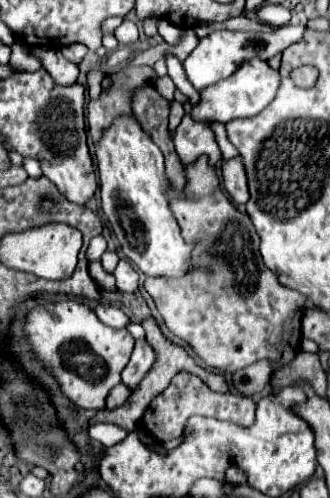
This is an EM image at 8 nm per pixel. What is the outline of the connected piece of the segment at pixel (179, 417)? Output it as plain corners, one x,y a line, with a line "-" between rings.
178,371
172,377
170,385
164,389
164,393
160,393
150,403
150,407
138,427
142,427
148,435
152,435
158,441
168,441
168,439
176,439
178,433
184,431
184,425
186,425
188,417
192,417
192,415
214,417
220,421
232,421
236,425
248,427
254,423
254,411
256,411
256,405
252,399
230,395
230,393
216,393
200,377
196,377
188,371

